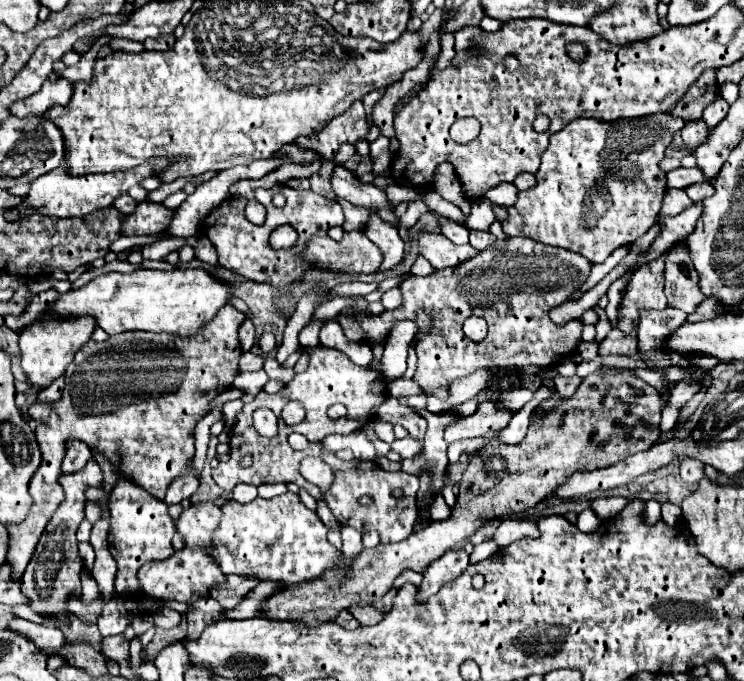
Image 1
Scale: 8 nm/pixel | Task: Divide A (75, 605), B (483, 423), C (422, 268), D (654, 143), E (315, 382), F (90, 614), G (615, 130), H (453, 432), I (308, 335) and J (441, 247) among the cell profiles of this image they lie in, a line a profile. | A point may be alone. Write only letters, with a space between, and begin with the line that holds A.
A F
B H
C
D G
E
I
J

